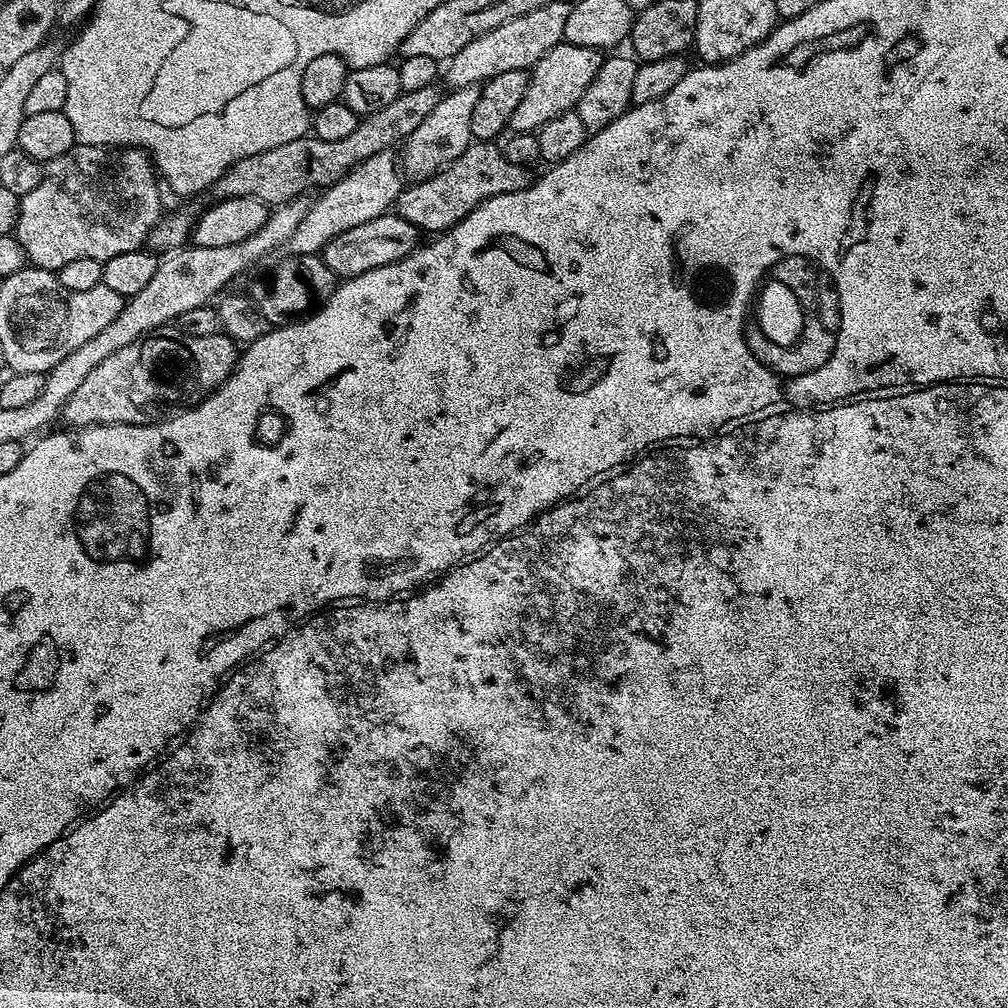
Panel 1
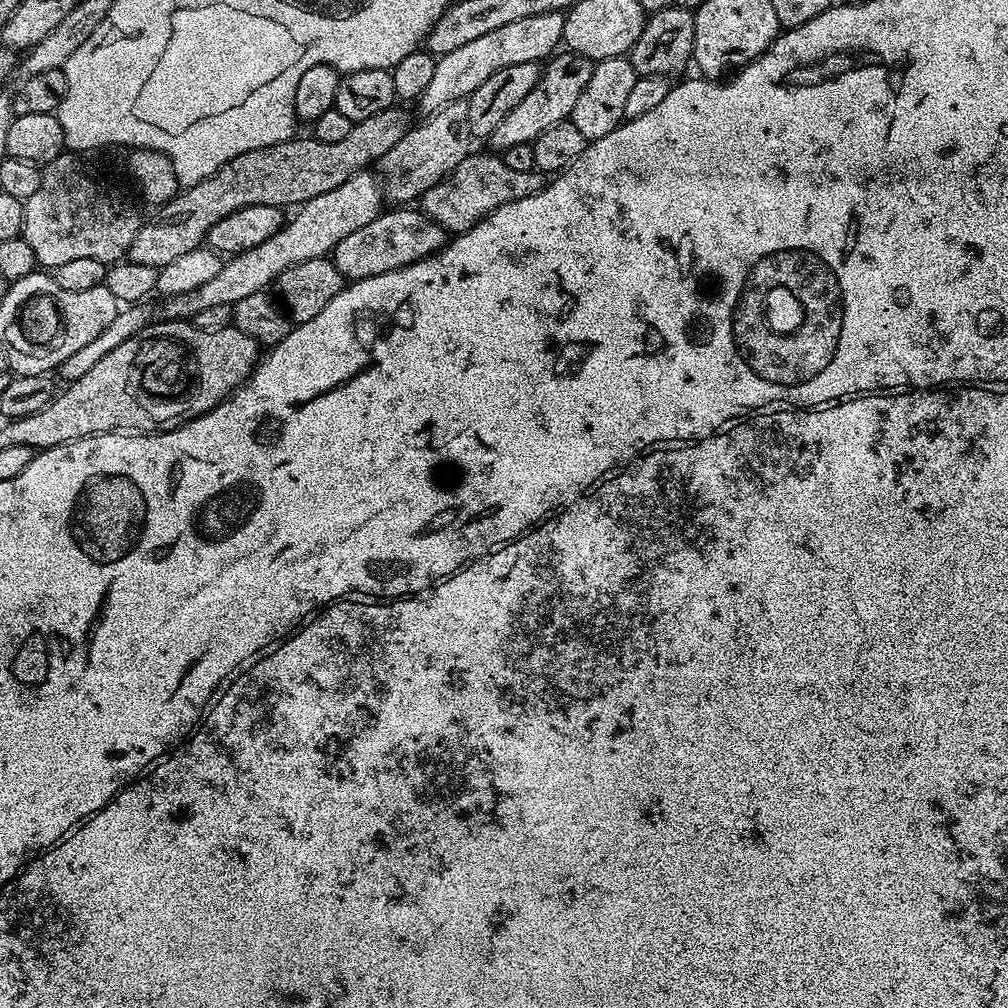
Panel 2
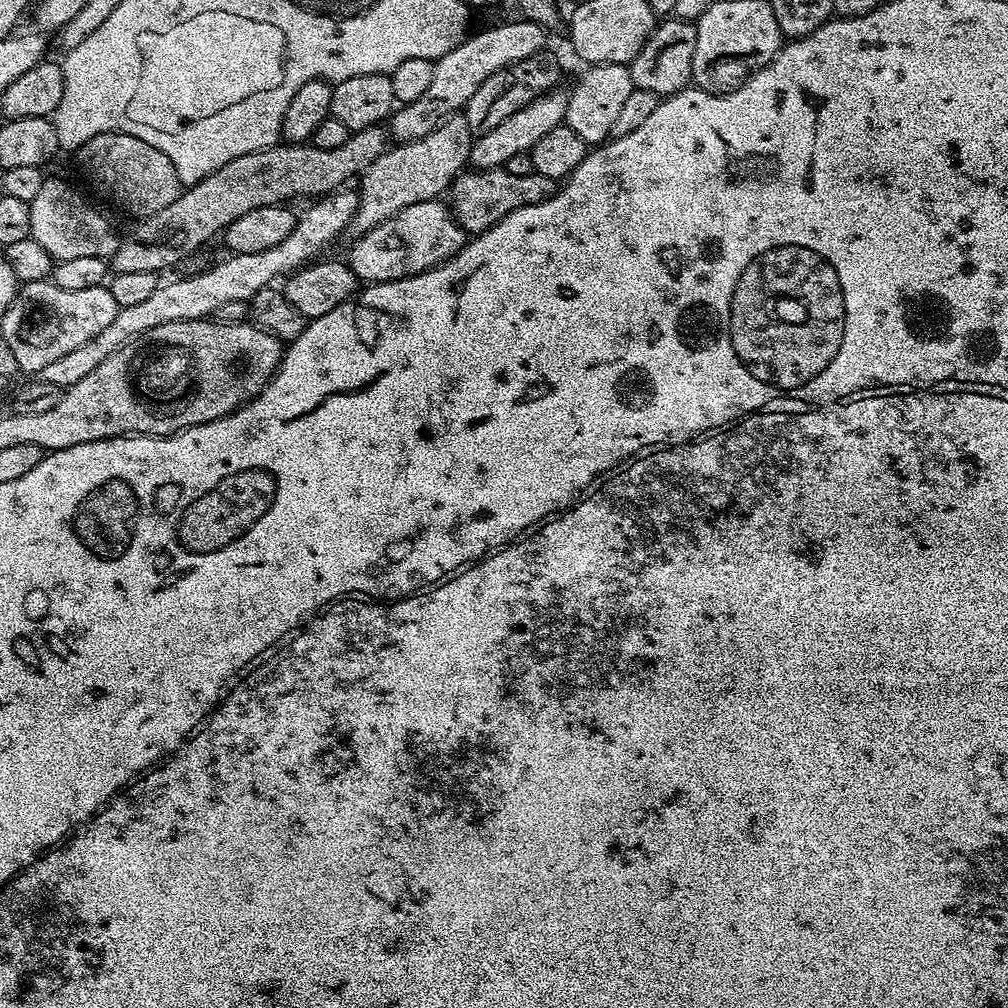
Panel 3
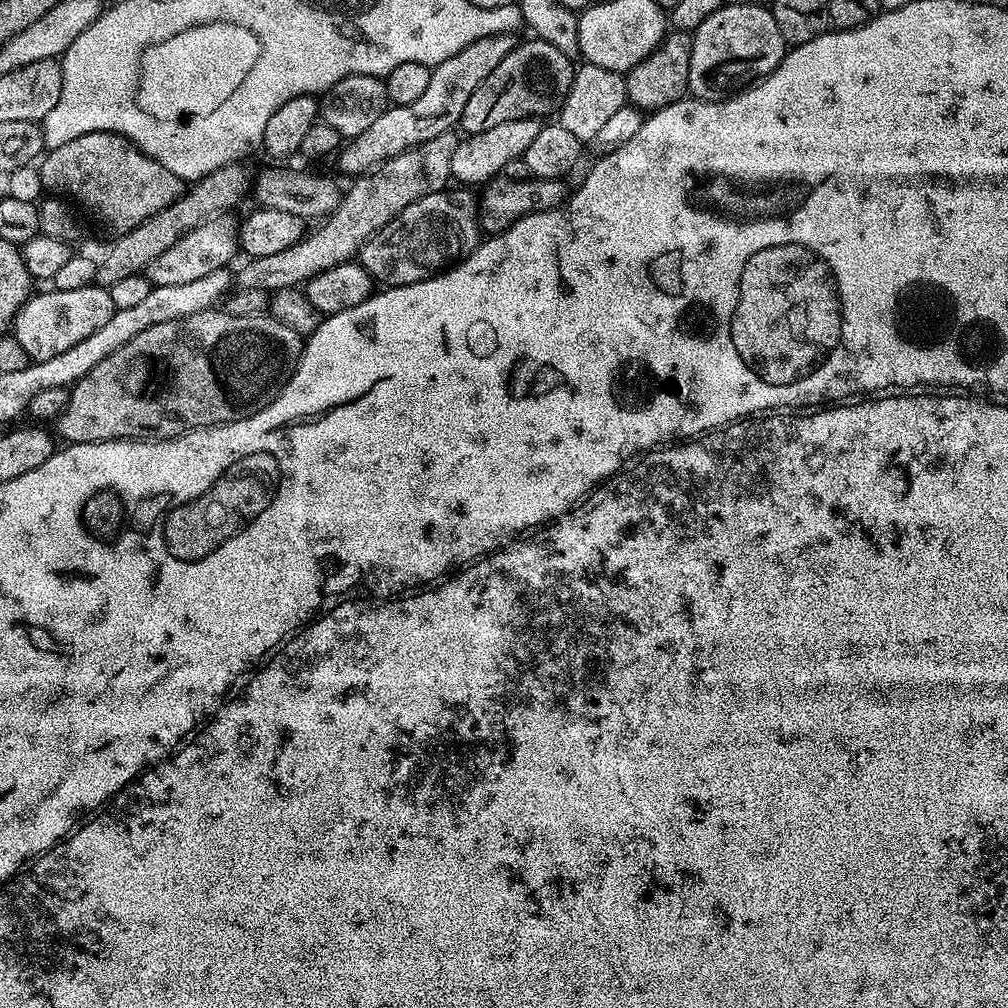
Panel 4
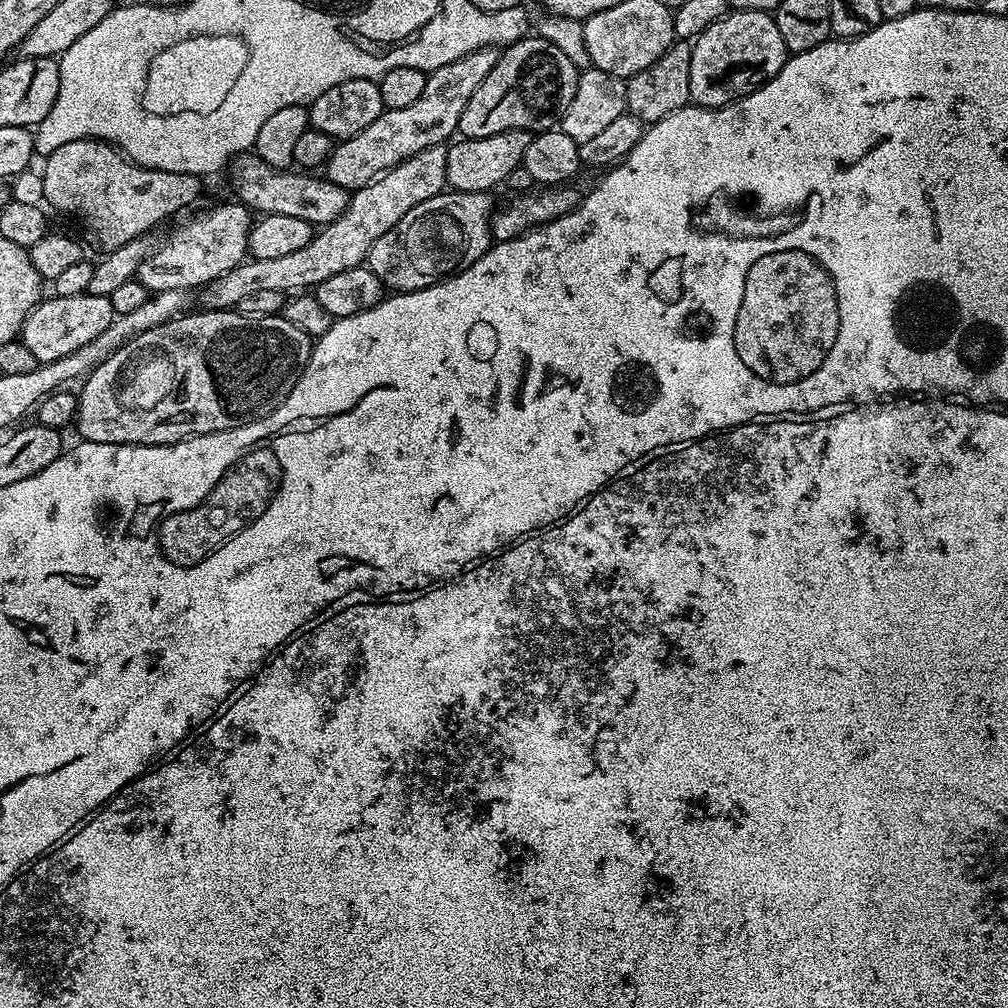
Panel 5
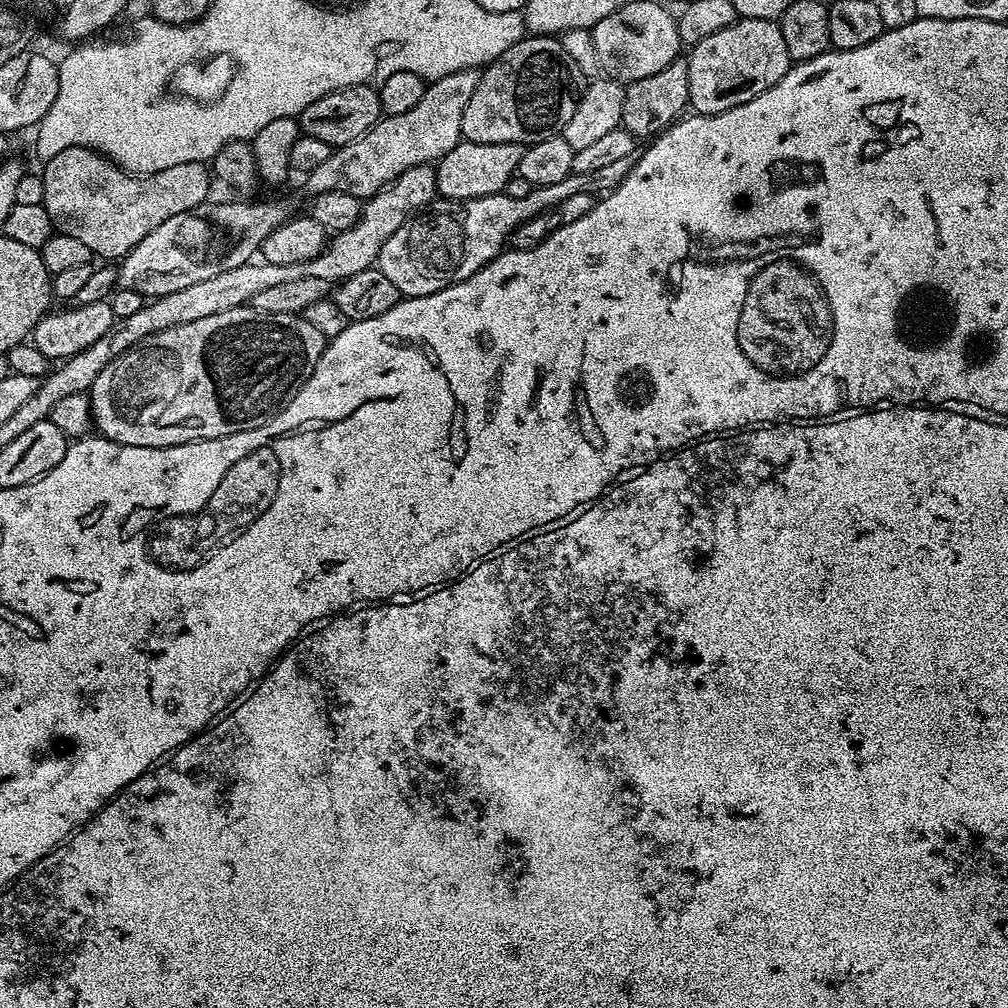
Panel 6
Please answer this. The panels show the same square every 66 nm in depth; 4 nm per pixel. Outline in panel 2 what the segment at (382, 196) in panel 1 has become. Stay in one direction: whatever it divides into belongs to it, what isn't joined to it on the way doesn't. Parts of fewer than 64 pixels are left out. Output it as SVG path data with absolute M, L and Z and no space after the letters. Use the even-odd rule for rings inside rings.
M365 170L346 178L342 186L334 186L334 190L318 194L318 198L303 201L299 205L300 213L293 220L291 217L283 228L266 238L266 242L258 242L258 246L235 253L227 259L218 274L206 282L206 286L165 299L163 319L188 320L208 306L237 304L250 294L265 291L269 286L275 285L282 270L290 270L290 266L298 266L298 262L310 262L310 258L328 256L338 246L338 242L342 242L342 238L354 234L354 230L366 226L366 222L374 222L374 218L382 211L380 200L382 201L381 181L371 171Z

